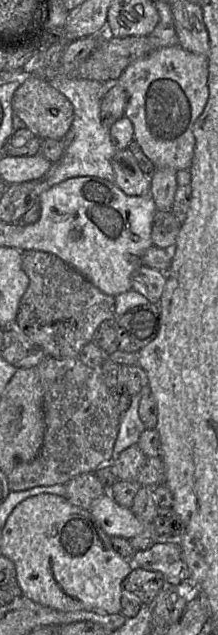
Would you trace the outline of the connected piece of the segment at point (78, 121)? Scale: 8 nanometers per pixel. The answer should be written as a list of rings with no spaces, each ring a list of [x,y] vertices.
[[[56,74],[50,78],[51,85],[62,93],[73,105],[74,119],[72,121],[72,131],[74,139],[70,146],[64,151],[60,161],[51,168],[35,187],[36,199],[51,187],[74,177],[93,176],[115,182],[115,174],[111,165],[111,160],[116,153],[110,139],[109,128],[102,124],[100,118],[100,103],[109,90],[112,83],[105,83],[97,80],[87,80],[70,74]]]

